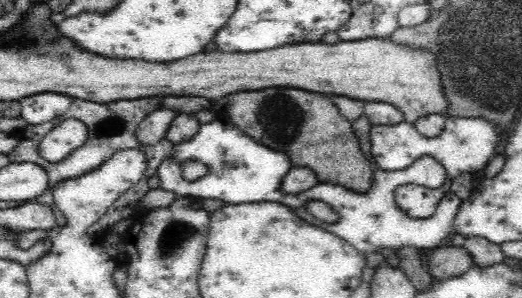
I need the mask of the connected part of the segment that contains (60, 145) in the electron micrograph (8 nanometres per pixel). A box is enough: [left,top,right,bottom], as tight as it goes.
[20,93,88,163]

